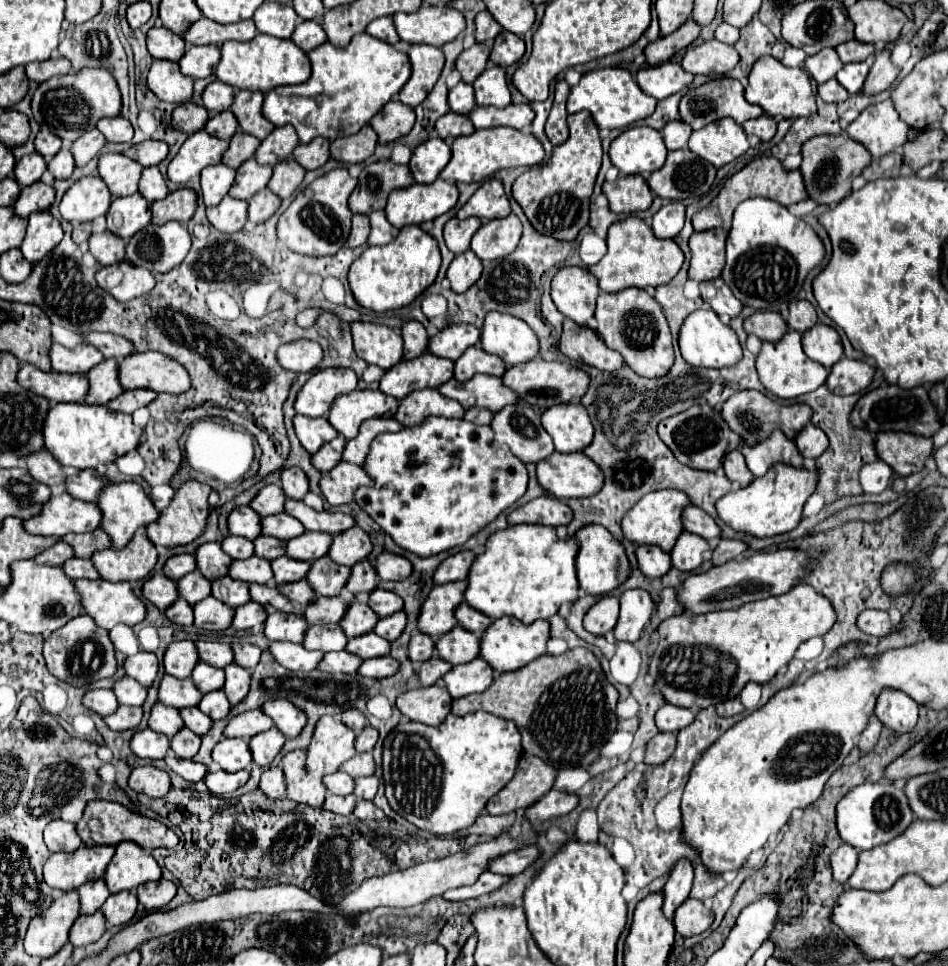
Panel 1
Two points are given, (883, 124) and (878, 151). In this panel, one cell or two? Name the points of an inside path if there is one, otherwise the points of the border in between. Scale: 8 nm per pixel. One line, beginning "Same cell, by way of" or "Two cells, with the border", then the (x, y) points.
Same cell, by way of (875, 140)

